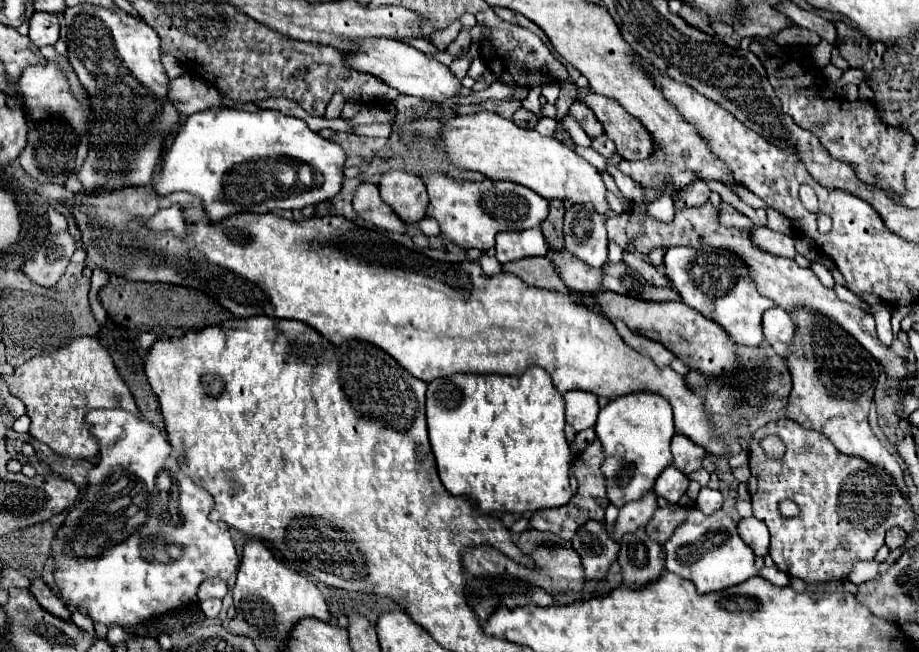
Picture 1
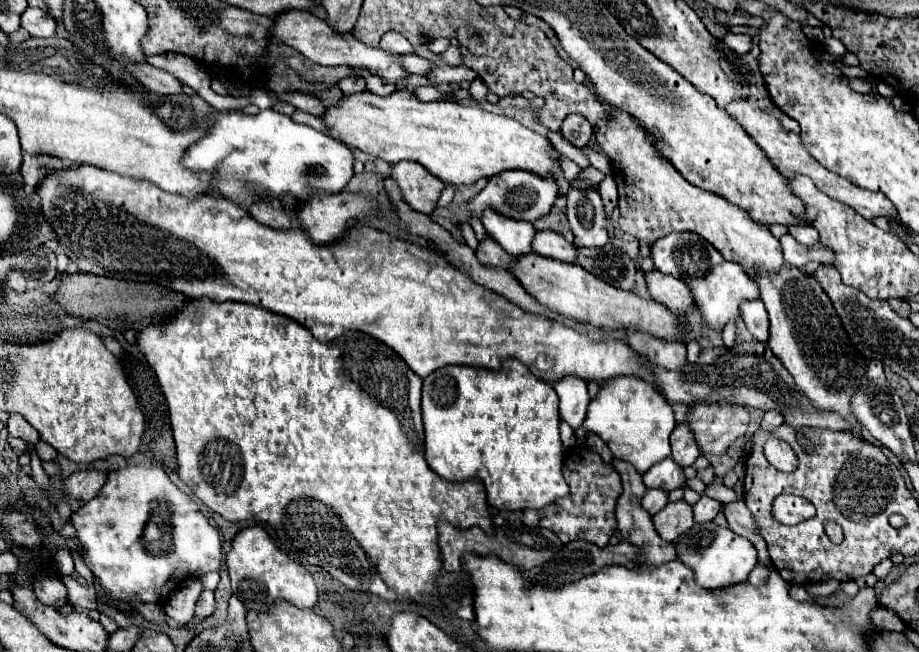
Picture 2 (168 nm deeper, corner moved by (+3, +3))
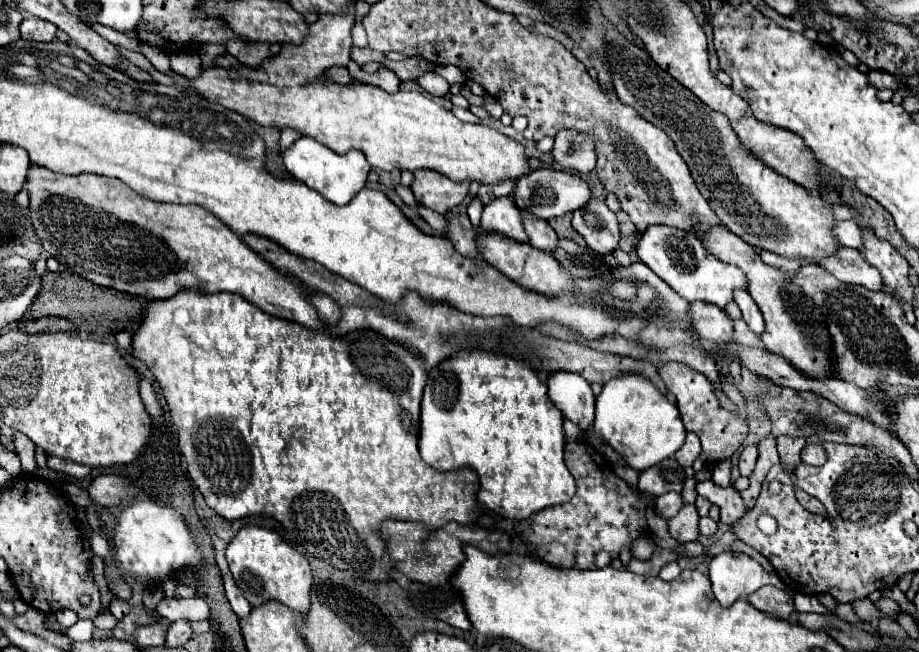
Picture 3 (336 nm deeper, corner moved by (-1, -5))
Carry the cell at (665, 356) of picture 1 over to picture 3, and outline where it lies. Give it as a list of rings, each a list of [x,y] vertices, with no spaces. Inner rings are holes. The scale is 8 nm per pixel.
[[[669,361],[669,363],[661,363],[657,367],[661,379],[665,381],[667,389],[675,395],[677,399],[677,407],[683,419],[683,425],[687,431],[695,431],[701,439],[703,451],[701,451],[701,459],[707,463],[717,463],[717,461],[727,461],[745,441],[747,433],[749,433],[749,423],[747,419],[741,419],[739,413],[735,411],[727,411],[723,407],[719,407],[719,401],[711,389],[711,383],[705,375],[701,375],[699,371],[687,367],[685,363],[679,361]]]

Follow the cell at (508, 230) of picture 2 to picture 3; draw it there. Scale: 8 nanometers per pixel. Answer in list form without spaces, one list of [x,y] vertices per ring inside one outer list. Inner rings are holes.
[[[497,197],[489,205],[485,205],[479,229],[483,233],[499,233],[517,243],[527,243],[521,211],[509,197]]]

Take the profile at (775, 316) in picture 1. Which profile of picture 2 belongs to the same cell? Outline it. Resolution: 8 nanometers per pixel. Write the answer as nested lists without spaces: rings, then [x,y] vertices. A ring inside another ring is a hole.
[[[761,299],[757,301],[743,301],[741,303],[741,317],[745,321],[747,331],[761,343],[765,343],[765,339],[769,337],[769,319],[767,319],[767,311]]]

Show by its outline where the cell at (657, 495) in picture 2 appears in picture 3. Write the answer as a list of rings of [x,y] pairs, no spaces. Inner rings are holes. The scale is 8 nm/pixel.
[[[665,493],[655,499],[655,513],[661,515],[663,519],[669,519],[681,509],[681,505],[683,505],[683,501],[681,501],[679,493]]]

